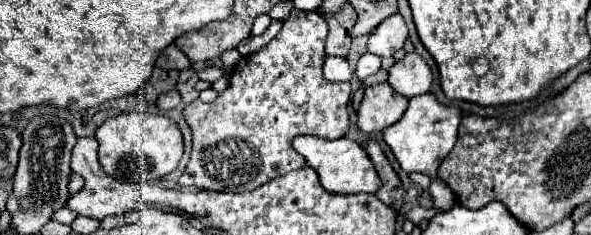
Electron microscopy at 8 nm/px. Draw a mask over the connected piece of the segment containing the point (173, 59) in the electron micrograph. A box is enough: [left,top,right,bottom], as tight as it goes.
[157,44,191,70]

